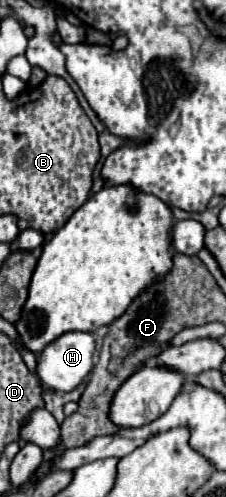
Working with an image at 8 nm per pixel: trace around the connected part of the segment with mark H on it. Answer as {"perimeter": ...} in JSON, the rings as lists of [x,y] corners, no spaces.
{"perimeter":[[[85,331],[65,333],[59,339],[55,339],[51,345],[47,345],[43,349],[43,353],[39,353],[37,377],[41,379],[45,389],[53,389],[53,391],[61,391],[61,393],[73,391],[93,369],[93,353],[95,353],[93,333],[85,333]]]}

